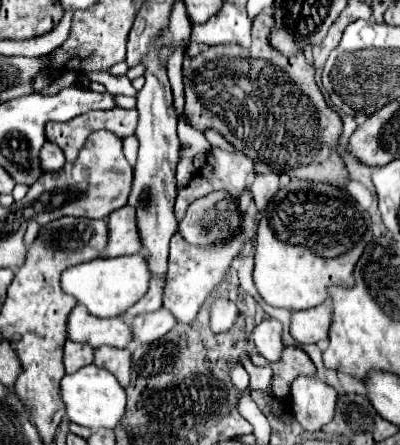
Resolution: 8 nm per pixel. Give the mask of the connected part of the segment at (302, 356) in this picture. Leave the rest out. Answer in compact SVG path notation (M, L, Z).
M289 346L283 350L283 356L279 362L269 362L261 354L253 354L251 362L255 366L271 366L273 368L273 394L277 398L289 398L291 382L297 376L315 376L315 364L311 358L295 346Z

